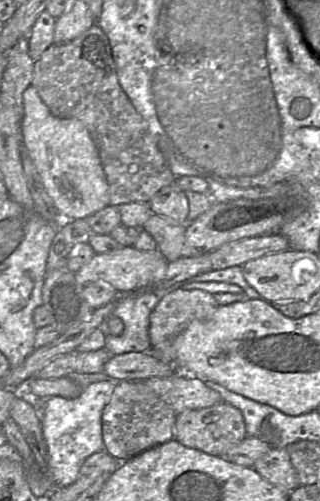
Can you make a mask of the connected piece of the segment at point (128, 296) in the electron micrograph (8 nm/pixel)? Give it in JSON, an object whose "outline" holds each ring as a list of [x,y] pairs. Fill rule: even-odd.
{"outline":[[[182,283],[171,288],[137,293],[120,293],[112,316],[122,320],[122,334],[106,335],[105,346],[113,355],[129,352],[149,352],[150,315],[159,301],[174,289],[179,289]]]}

